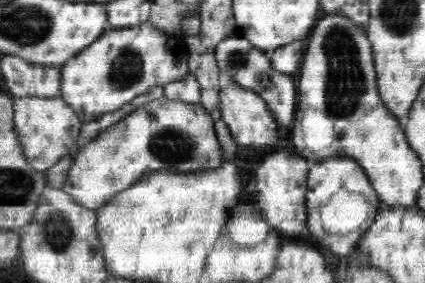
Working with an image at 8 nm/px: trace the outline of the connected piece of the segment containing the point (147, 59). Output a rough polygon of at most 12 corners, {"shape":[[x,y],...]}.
{"shape":[[105,32],[60,65],[83,124],[180,81],[165,33]]}

